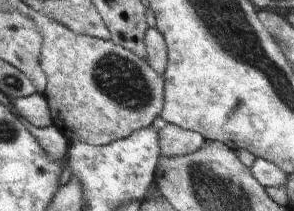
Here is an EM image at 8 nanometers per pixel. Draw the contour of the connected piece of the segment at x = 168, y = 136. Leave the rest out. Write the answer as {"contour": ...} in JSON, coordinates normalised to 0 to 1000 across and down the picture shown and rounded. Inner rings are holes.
{"contour":[[[544,555],[524,578],[551,739],[629,739],[673,716],[701,668],[687,640],[602,592],[558,578]]]}

